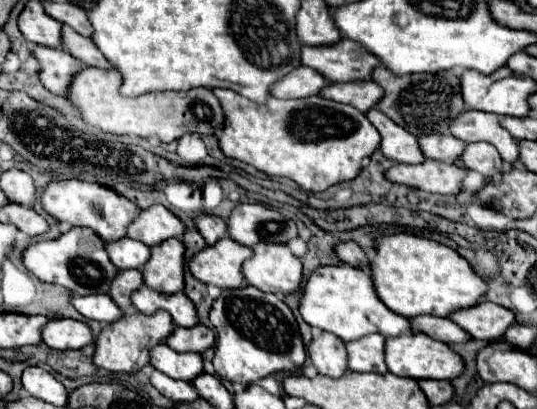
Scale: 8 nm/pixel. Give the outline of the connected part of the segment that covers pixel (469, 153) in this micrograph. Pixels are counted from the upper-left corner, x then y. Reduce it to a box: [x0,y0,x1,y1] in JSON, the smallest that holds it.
[461,141,501,177]

